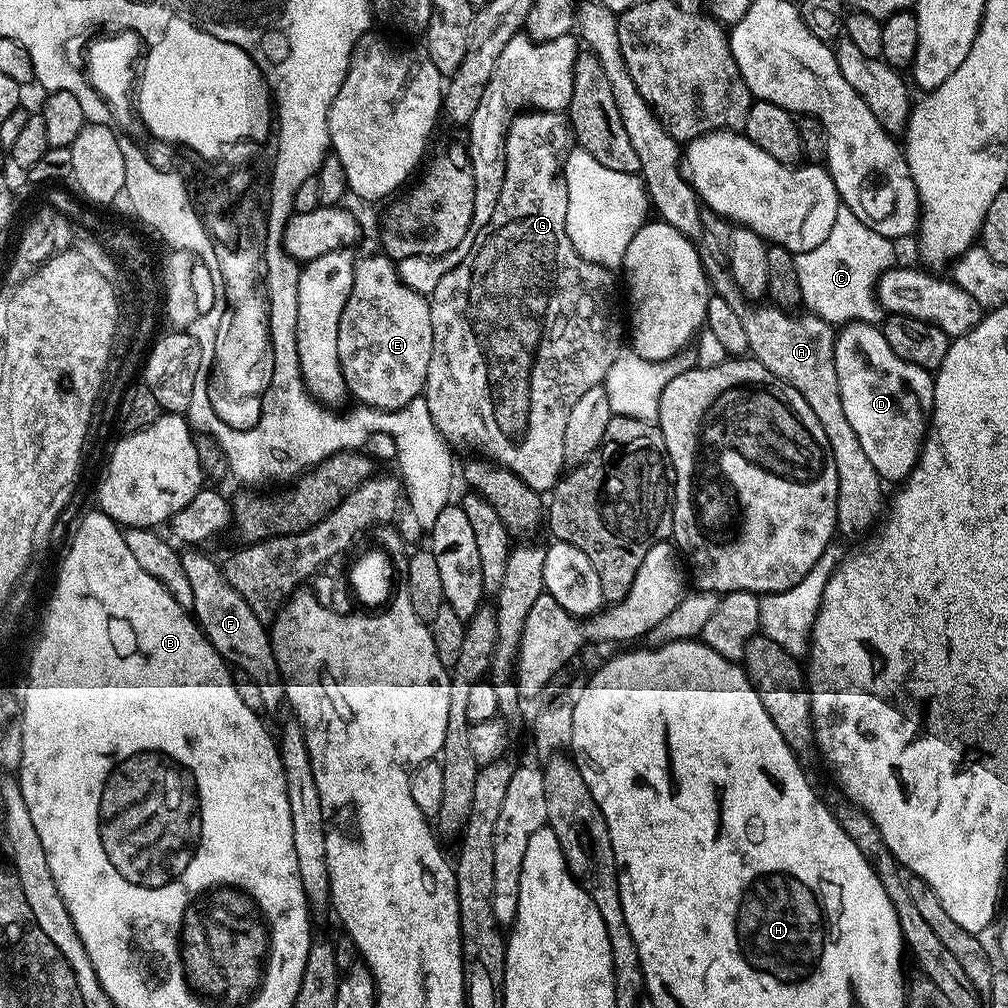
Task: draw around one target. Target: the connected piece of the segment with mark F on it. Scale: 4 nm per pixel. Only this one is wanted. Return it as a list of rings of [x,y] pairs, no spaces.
[[[184,550],[180,552],[182,570],[186,570],[186,578],[190,581],[190,590],[194,590],[194,602],[190,611],[196,623],[204,631],[204,637],[219,650],[221,656],[228,661],[229,665],[236,670],[241,668],[260,687],[260,700],[264,703],[265,709],[263,708],[263,711],[265,713],[267,713],[266,711],[276,712],[280,707],[283,709],[286,704],[284,684],[282,683],[276,655],[272,649],[272,638],[269,629],[258,618],[258,614],[254,614],[254,610],[250,610],[250,606],[246,606],[246,598],[242,598],[242,594],[238,594],[238,590],[234,590],[234,586],[230,586],[230,582],[224,577],[223,567],[219,563],[215,564],[206,553],[200,551],[204,550]]]

